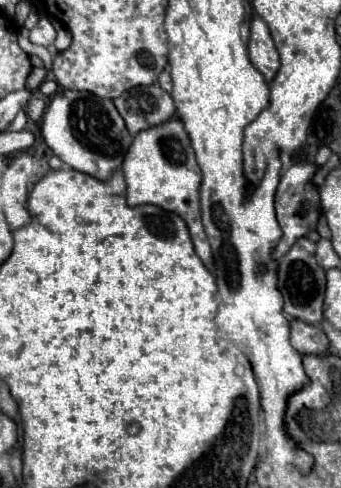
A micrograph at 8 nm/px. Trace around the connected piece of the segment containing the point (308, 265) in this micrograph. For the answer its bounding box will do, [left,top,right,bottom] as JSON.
[277,238,325,324]

